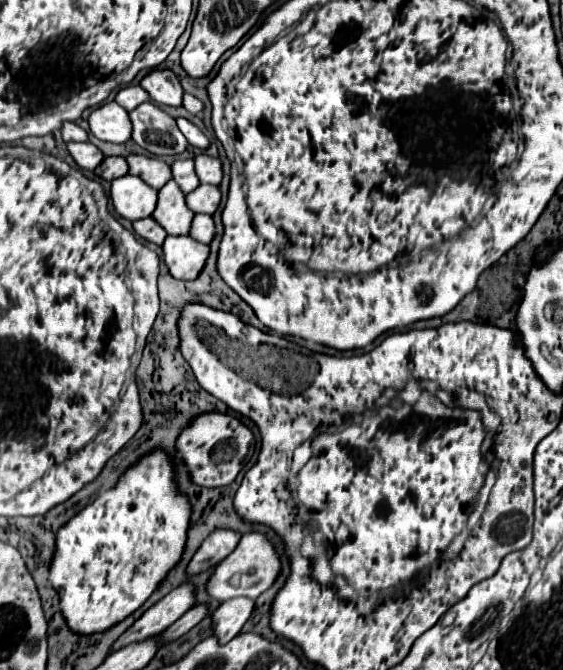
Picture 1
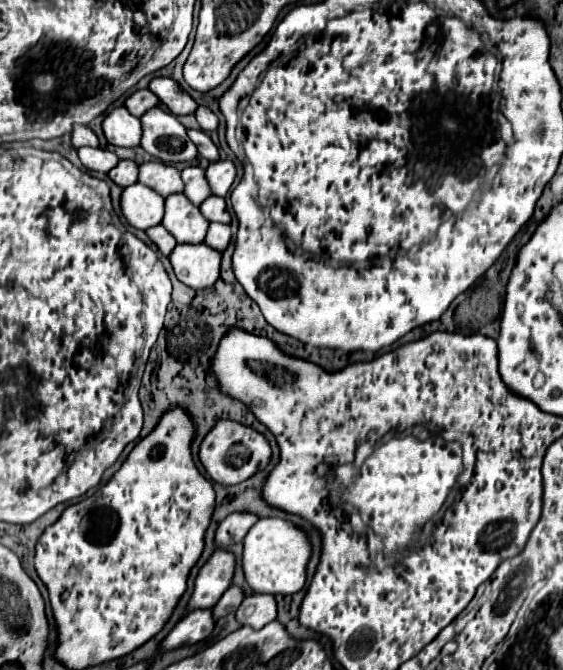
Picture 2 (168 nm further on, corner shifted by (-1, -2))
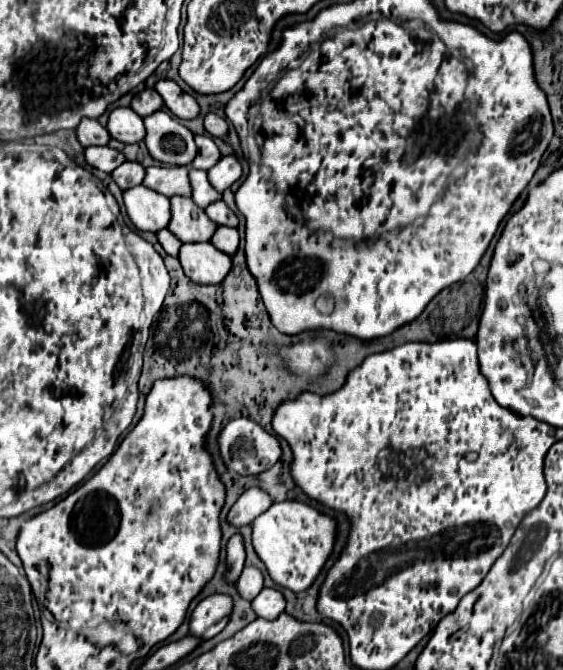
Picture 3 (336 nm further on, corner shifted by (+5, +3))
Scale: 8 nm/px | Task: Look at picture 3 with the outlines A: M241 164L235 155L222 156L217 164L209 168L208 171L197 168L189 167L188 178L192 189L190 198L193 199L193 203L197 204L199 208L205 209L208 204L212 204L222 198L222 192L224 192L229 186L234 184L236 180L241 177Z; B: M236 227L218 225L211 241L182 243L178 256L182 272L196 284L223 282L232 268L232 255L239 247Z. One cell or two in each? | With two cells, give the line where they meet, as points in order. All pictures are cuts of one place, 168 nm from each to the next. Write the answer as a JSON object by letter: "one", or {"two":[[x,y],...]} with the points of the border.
{"A":{"two":[[207,171],[208,181],[220,193]]},"B":{"two":[[209,241],[218,249],[231,256]]}}

